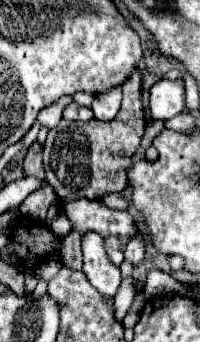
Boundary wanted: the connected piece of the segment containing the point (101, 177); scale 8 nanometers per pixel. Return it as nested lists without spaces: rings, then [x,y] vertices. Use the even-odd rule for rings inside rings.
[[[136,69],[126,79],[126,93],[122,101],[122,111],[126,111],[126,123],[120,121],[120,117],[110,123],[102,123],[96,119],[92,119],[92,123],[70,123],[62,119],[48,133],[48,139],[42,147],[44,171],[46,181],[56,189],[56,195],[60,199],[100,199],[106,193],[120,193],[126,187],[126,169],[132,163],[132,155],[136,153],[146,127],[140,93],[142,75]]]

